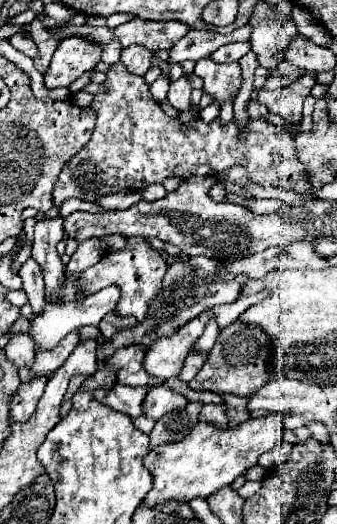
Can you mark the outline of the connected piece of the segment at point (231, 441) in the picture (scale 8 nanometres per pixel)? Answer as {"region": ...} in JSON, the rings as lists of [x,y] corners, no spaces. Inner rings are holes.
{"region":[[[267,414],[263,418],[251,418],[237,428],[217,430],[215,426],[199,422],[189,436],[179,442],[153,448],[143,464],[153,476],[153,488],[145,496],[145,508],[155,508],[167,502],[191,502],[193,498],[209,498],[223,486],[229,486],[247,468],[257,464],[259,454],[271,450],[283,438],[283,416]]]}

